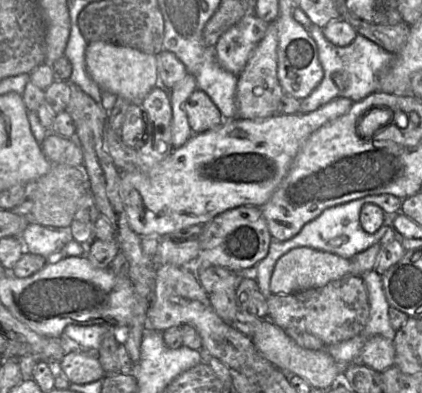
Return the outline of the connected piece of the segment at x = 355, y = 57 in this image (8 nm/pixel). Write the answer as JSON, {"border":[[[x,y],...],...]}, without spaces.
{"border":[[[312,24],[306,29],[317,45],[324,76],[311,94],[301,100],[299,113],[315,111],[338,97],[349,98],[353,102],[357,102],[378,90],[378,79],[381,73],[388,68],[394,59],[392,53],[361,34],[357,34],[348,46],[339,47],[326,39],[321,27]]]}

